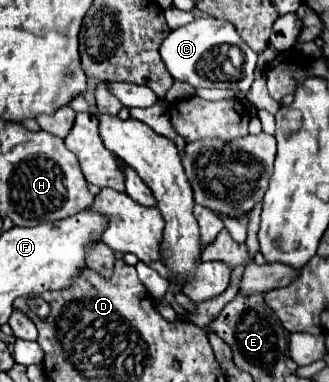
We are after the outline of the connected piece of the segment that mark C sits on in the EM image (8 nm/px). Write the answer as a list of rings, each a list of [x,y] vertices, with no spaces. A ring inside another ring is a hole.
[[[199,17],[189,25],[183,25],[167,35],[167,39],[161,43],[161,59],[173,79],[185,81],[195,89],[201,87],[219,87],[219,89],[239,89],[243,95],[249,91],[253,83],[253,71],[257,63],[257,53],[251,51],[243,39],[237,35],[235,27],[223,19],[215,17]],[[239,47],[243,53],[243,67],[235,69],[233,73],[225,71],[225,61],[229,59],[229,49]]]

